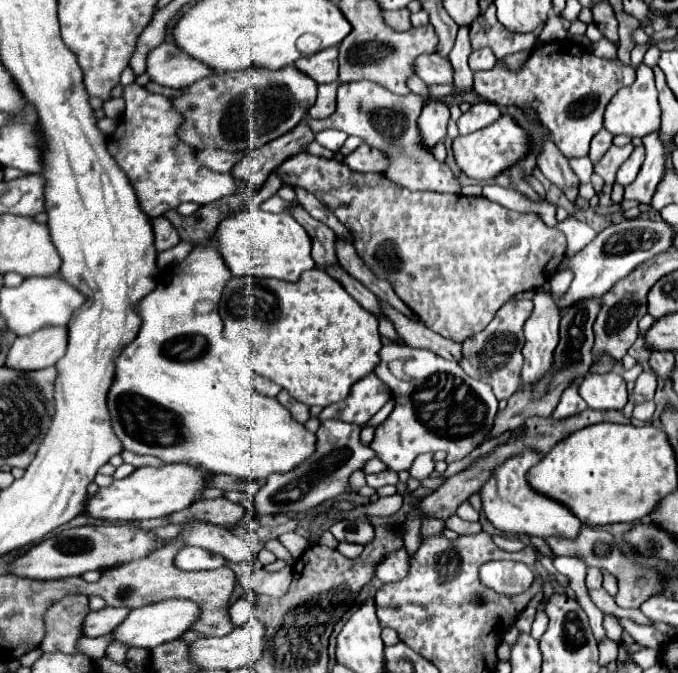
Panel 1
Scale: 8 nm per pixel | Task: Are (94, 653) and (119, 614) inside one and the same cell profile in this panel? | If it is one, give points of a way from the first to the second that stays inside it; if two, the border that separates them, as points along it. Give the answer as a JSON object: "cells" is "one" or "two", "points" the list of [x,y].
{"cells":"two","points":[[84,639],[96,638],[107,634],[111,634]]}

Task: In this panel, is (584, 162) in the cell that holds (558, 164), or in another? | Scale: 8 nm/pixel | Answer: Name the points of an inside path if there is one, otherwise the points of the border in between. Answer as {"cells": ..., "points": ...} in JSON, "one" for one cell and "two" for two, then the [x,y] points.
{"cells":"two","points":[[569,160],[569,164],[572,166],[572,169],[577,173],[577,176],[579,177],[581,184]]}

